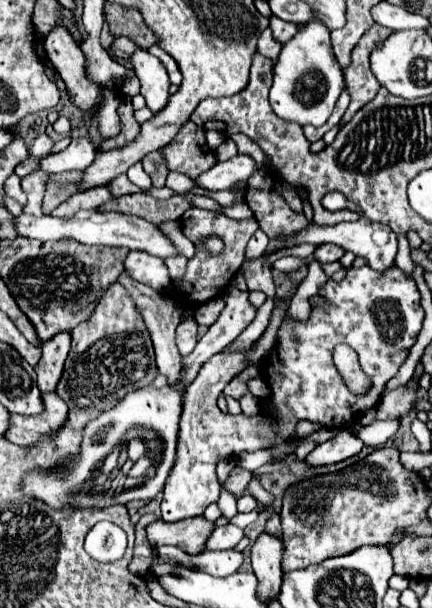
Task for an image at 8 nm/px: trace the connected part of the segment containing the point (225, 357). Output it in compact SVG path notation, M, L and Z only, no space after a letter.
M255 342L237 352L219 352L209 358L197 378L191 382L183 396L183 414L181 414L181 434L177 444L177 462L167 478L163 490L161 512L165 522L179 522L193 516L203 516L205 508L219 500L221 484L215 474L217 460L221 456L237 456L239 452L255 452L267 448L275 438L275 430L271 418L265 416L227 416L217 408L217 398L221 396L227 382L231 382L237 374L241 374L249 366L249 352Z

